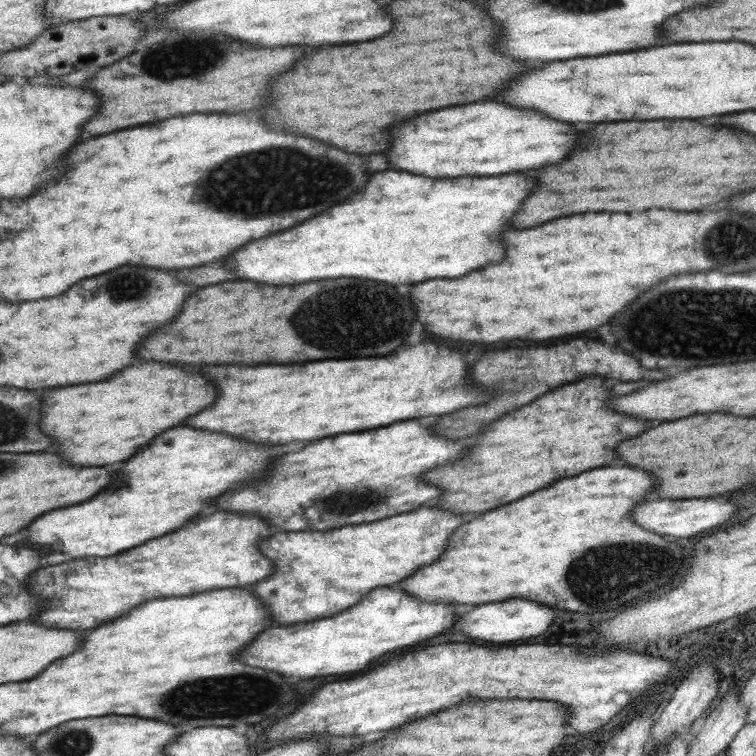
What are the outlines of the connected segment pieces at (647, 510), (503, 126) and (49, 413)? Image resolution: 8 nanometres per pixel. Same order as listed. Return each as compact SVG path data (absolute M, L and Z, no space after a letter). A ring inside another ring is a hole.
M691 498L691 500L653 500L643 502L633 510L633 518L645 526L645 530L653 530L655 534L675 536L675 538L689 538L693 534L701 534L703 530L711 530L727 522L737 510L733 502L719 502L713 498Z
M477 102L467 106L443 108L437 112L421 114L421 118L411 122L401 122L397 130L393 130L393 146L387 150L389 169L409 171L411 174L425 174L427 178L455 178L455 176L497 176L507 172L525 172L537 170L549 164L559 164L567 158L567 152L577 144L577 132L565 122L551 120L531 110L517 110L513 106L497 104L497 102Z
M141 362L113 374L109 382L93 382L85 386L65 386L45 394L45 432L55 438L61 454L75 466L97 466L125 462L143 444L155 438L159 432L173 428L187 416L201 412L215 400L215 388L193 366L175 366L169 362Z

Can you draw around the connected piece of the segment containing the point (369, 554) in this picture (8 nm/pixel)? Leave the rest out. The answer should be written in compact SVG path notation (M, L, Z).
M430 505L418 507L409 514L383 518L381 522L313 532L313 536L311 532L297 532L297 536L291 532L273 534L261 542L261 550L273 558L277 570L273 578L257 584L257 598L269 602L275 622L295 624L329 618L341 610L351 609L374 589L396 586L417 568L433 564L447 546L447 536L463 524L461 516L455 514L451 518L451 512L427 506Z

